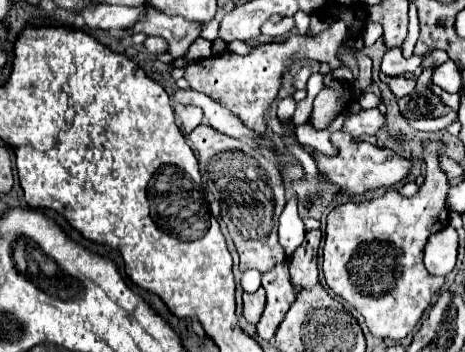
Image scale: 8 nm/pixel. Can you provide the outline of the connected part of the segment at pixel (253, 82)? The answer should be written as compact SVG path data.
M334 22L326 32L322 32L316 38L308 36L292 36L290 40L284 42L272 42L259 45L252 49L246 56L236 56L236 54L220 54L212 56L200 62L190 62L184 66L184 78L190 82L190 88L196 92L204 92L206 96L214 98L234 114L242 118L242 122L252 128L258 134L266 132L266 110L270 108L274 96L278 94L278 88L282 84L282 74L286 72L286 66L290 60L298 58L314 58L318 62L330 64L331 70L335 70L344 65L336 57L336 52L346 36L346 22Z

